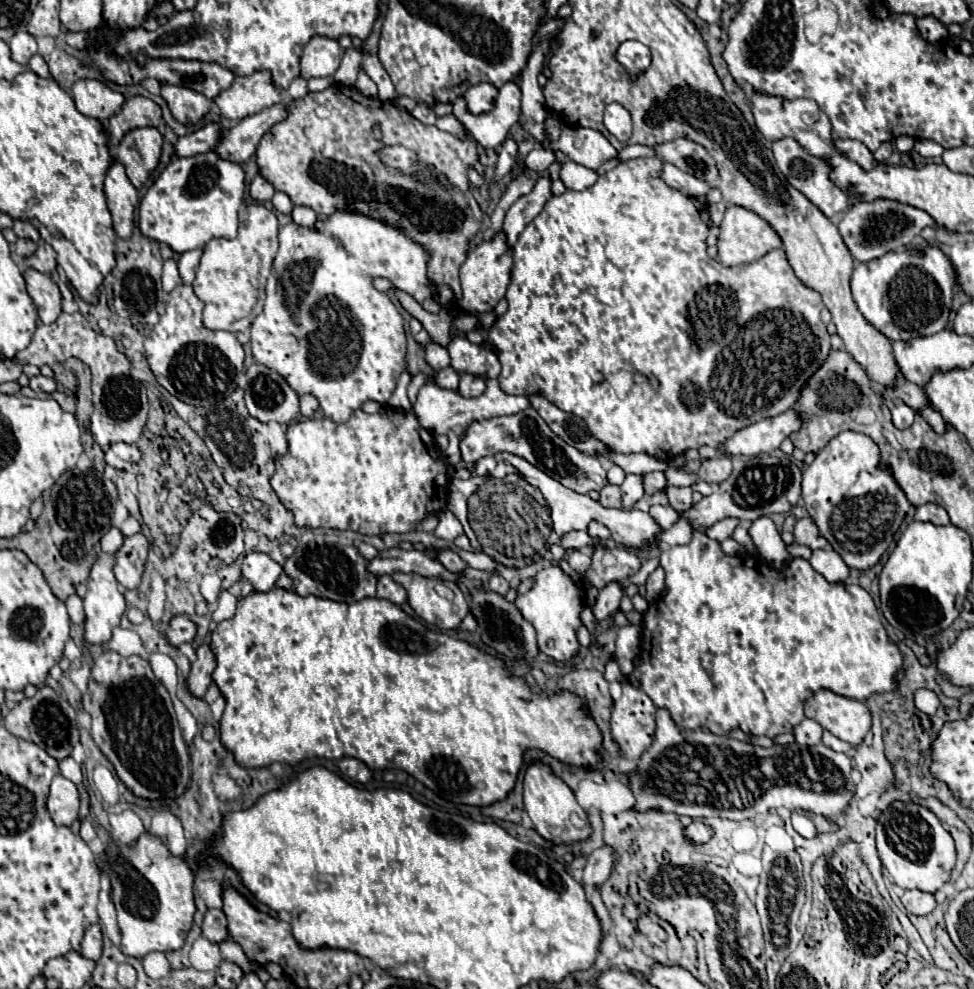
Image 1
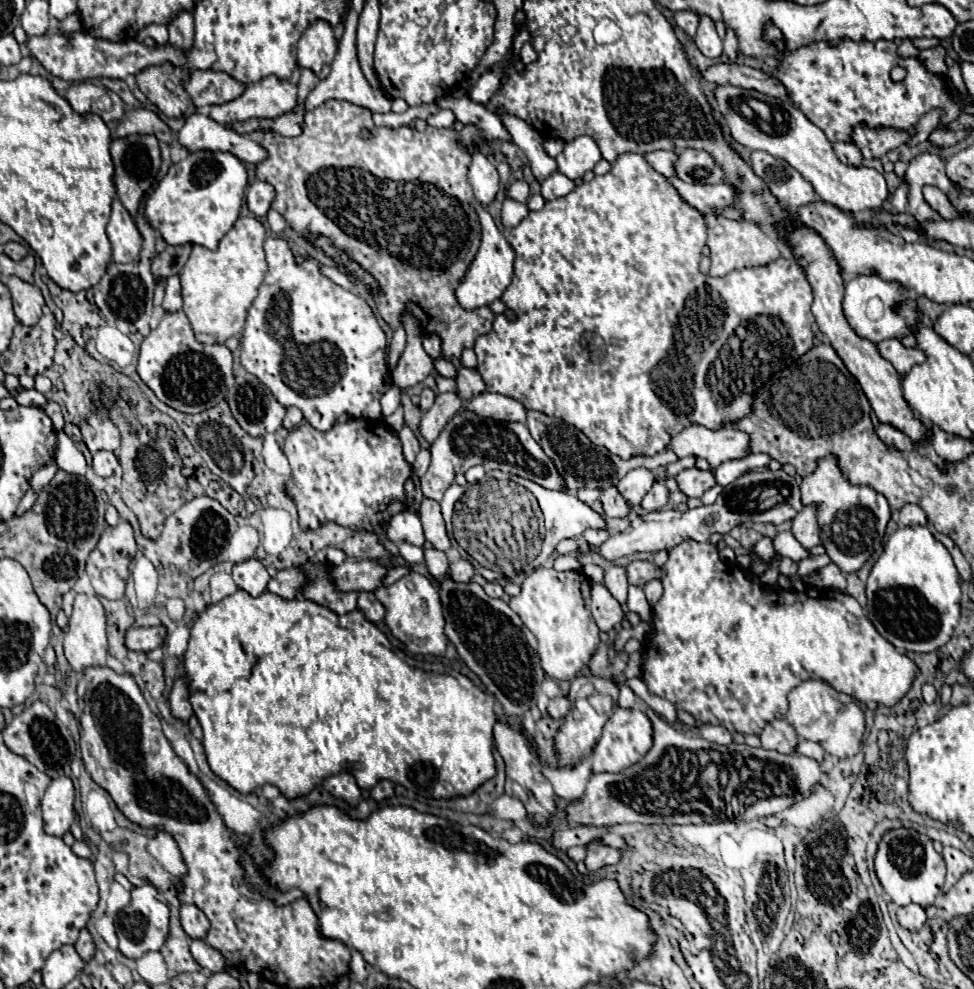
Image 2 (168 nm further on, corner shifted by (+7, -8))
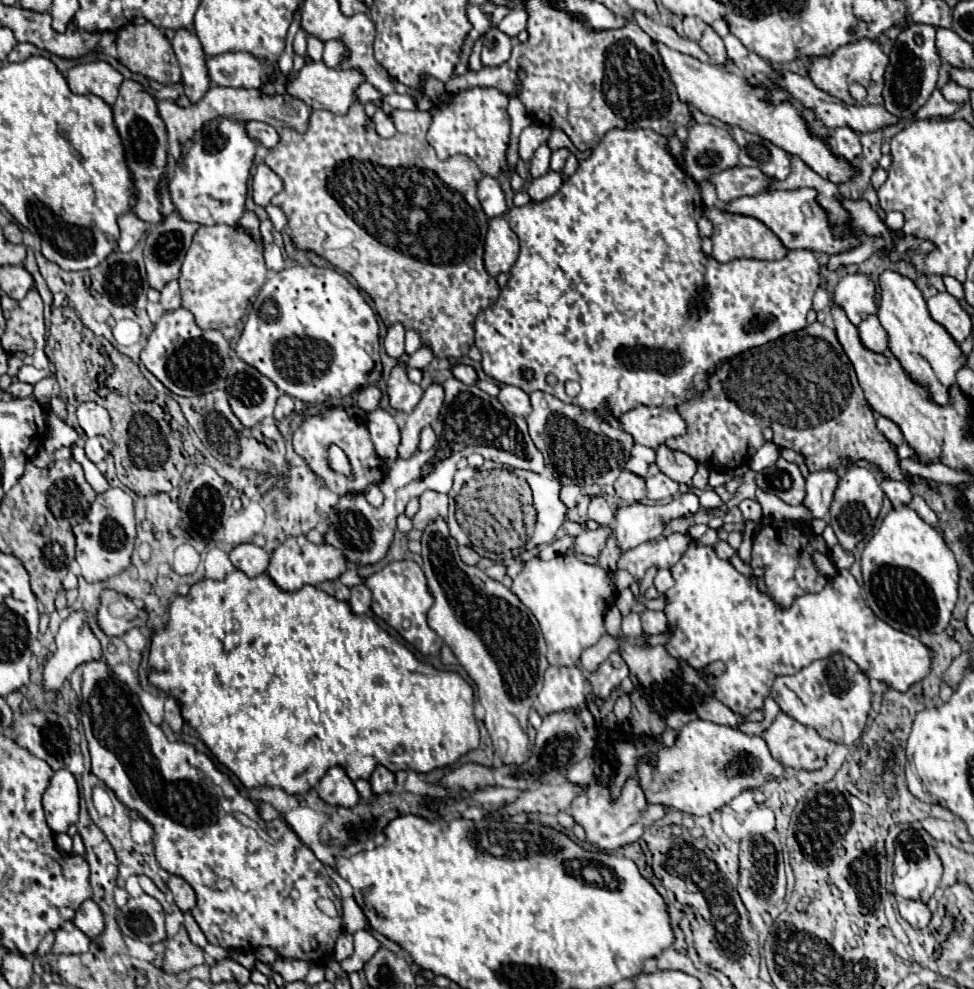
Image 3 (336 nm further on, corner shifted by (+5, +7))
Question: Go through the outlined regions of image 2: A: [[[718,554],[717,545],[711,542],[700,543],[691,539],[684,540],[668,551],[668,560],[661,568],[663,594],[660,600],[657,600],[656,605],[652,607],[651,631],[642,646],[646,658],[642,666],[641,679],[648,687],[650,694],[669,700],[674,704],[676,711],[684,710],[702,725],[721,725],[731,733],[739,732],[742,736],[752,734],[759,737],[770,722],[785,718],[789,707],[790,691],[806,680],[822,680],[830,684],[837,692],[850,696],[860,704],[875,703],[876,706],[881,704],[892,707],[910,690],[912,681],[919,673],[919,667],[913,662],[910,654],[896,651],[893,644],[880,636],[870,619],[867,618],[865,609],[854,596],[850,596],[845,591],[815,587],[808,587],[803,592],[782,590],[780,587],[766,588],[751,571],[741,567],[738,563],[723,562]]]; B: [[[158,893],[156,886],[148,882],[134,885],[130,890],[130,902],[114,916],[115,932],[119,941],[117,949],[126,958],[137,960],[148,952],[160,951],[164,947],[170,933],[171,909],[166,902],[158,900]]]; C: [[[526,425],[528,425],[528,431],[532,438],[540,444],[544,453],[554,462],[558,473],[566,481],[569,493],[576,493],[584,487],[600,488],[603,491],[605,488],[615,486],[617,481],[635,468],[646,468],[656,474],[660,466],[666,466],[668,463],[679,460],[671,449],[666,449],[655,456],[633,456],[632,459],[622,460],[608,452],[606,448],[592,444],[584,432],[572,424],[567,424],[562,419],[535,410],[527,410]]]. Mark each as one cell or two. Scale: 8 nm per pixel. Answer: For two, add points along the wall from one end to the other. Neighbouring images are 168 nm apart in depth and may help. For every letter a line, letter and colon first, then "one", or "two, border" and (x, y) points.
A: one
B: one
C: one

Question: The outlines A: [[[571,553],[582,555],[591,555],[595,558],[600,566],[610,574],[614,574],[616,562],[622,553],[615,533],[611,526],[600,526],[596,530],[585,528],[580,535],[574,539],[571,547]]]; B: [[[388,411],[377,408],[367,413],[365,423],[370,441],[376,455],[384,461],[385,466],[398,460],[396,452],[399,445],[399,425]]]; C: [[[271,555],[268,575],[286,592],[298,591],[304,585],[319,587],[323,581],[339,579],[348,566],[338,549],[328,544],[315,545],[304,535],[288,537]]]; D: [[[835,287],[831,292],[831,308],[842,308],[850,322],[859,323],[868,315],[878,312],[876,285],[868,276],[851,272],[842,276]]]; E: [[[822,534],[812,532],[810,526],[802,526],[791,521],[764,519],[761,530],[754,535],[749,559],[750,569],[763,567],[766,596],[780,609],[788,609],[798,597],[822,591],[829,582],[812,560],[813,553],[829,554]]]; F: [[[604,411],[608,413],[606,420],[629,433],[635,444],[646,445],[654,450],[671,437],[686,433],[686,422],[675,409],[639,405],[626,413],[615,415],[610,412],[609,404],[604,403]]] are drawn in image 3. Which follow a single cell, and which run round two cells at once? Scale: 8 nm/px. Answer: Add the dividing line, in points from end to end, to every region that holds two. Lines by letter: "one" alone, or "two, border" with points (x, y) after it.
A: two, border (612, 532), (606, 536), (605, 544), (597, 556)
B: one
C: one
D: one
E: one
F: one

